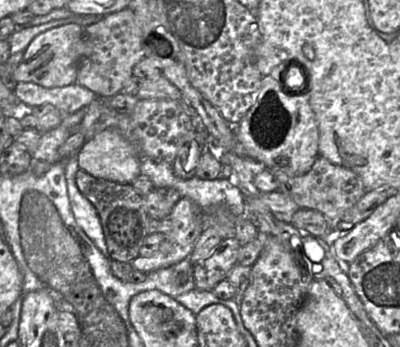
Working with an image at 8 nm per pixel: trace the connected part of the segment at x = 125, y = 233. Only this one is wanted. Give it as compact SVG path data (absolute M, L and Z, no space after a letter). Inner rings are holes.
M80 168L75 178L80 192L97 210L110 258L129 263L138 257L140 247L148 235L149 226L149 215L144 207L144 195L138 193L130 184L95 178Z

